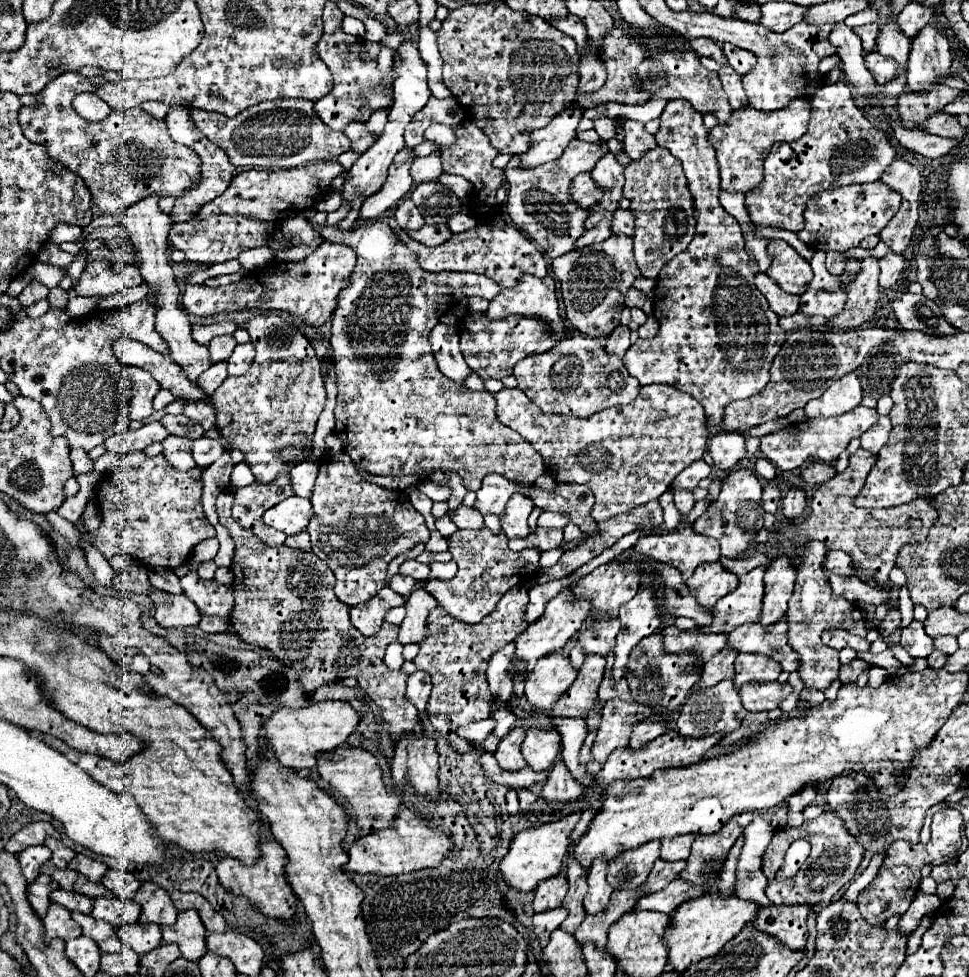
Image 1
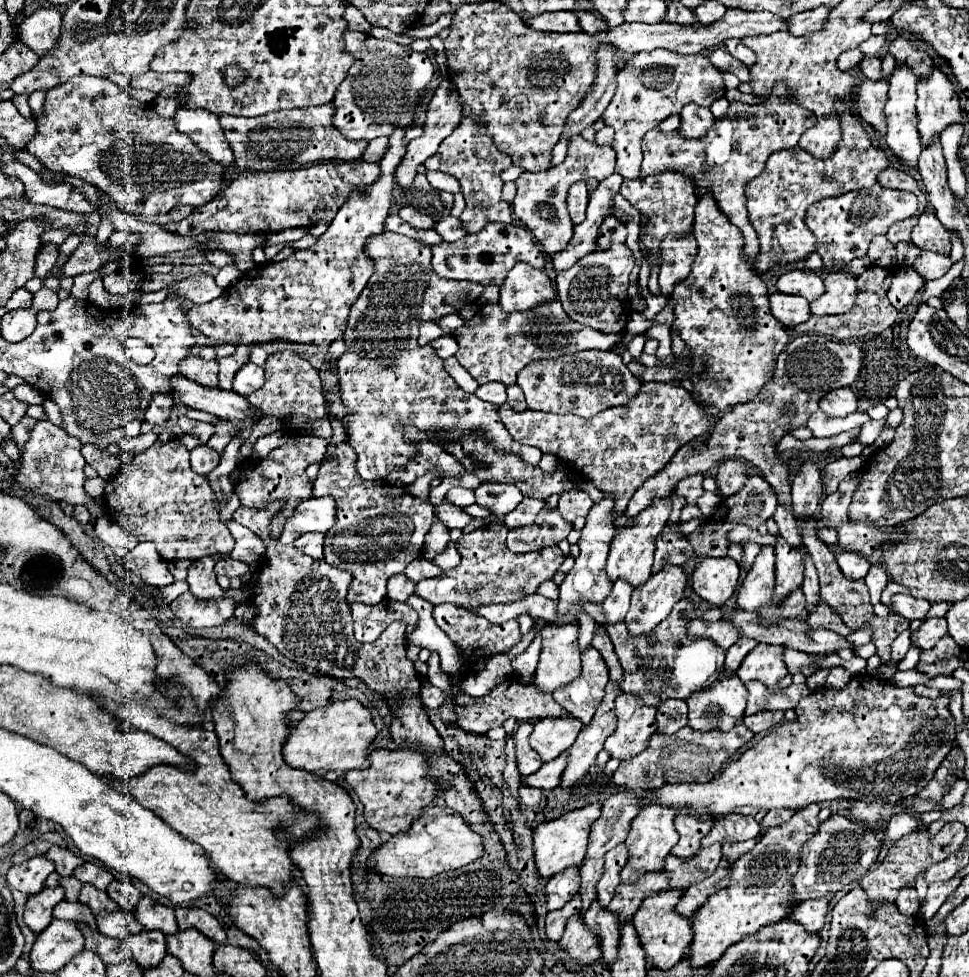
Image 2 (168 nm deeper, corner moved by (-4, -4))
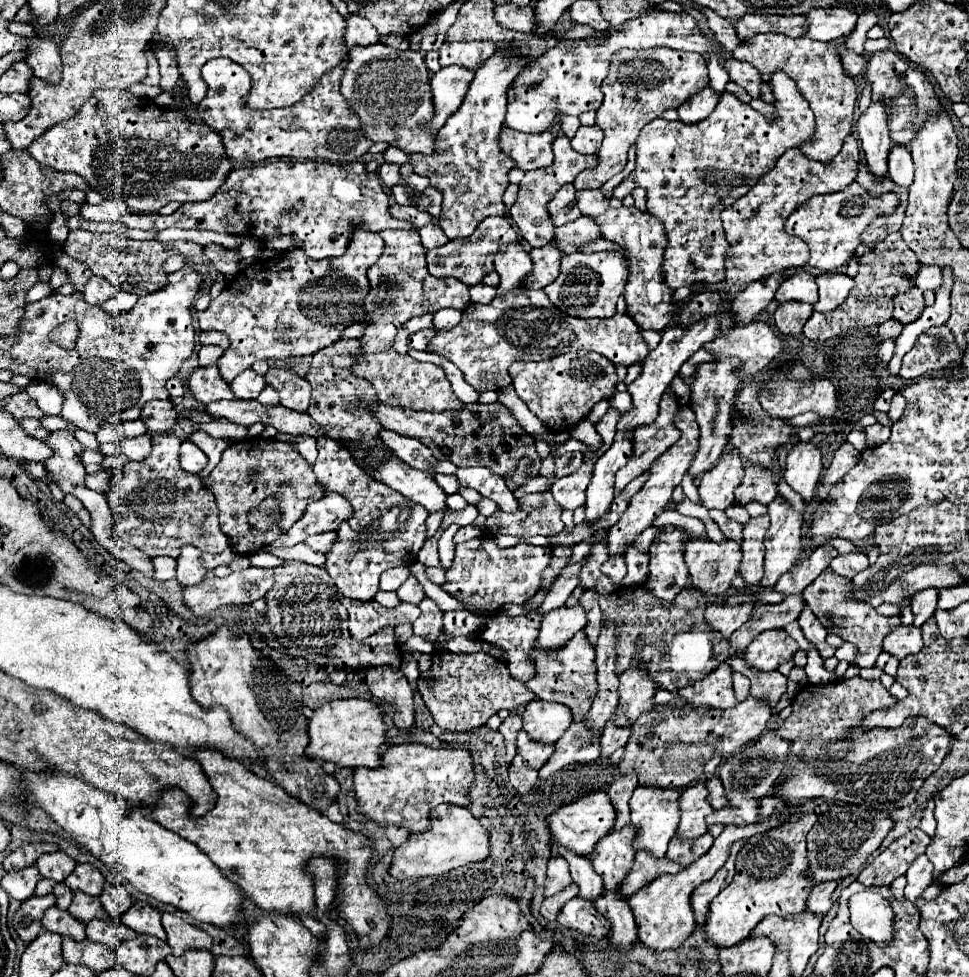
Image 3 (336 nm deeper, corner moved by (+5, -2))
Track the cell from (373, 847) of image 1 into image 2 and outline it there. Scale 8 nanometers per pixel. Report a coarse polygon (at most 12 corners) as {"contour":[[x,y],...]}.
{"contour":[[427,807],[409,833],[369,859],[391,877],[435,877],[483,855],[449,807]]}

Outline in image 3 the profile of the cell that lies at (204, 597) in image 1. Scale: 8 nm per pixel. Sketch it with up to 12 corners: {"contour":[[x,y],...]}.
{"contour":[[182,547],[176,579],[198,585],[208,571],[234,559],[232,547],[212,555]]}

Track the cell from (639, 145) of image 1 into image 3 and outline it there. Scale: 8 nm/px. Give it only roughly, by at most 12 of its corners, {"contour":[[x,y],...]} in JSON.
{"contour":[[796,83],[776,117],[720,95],[702,123],[656,118],[614,189],[648,191],[664,283],[724,279],[732,205],[810,139]]}

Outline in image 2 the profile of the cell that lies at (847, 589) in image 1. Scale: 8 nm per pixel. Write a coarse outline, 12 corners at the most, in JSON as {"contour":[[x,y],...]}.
{"contour":[[893,595],[895,611],[913,621],[927,617],[929,601]]}

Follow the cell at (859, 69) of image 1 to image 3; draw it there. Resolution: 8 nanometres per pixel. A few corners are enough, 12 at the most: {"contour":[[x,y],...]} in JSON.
{"contour":[[872,101],[858,117],[864,159],[886,177],[892,147],[886,105]]}

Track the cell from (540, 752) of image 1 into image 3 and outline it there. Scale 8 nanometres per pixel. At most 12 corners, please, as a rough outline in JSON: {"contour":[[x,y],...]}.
{"contour":[[536,699],[526,705],[522,729],[532,741],[556,743],[572,711]]}

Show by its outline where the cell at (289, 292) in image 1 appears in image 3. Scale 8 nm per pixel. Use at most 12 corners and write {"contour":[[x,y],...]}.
{"contour":[[384,241],[256,259],[196,311],[226,383],[312,355],[362,319]]}

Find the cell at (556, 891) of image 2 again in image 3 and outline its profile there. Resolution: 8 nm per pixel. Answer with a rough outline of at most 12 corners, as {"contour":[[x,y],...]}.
{"contour":[[566,859],[548,861],[544,897],[552,897],[574,883]]}

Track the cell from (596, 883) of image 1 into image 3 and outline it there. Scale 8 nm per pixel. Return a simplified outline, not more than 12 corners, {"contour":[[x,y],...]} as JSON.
{"contour":[[634,827],[612,831],[598,845],[594,871],[614,887],[634,861]]}

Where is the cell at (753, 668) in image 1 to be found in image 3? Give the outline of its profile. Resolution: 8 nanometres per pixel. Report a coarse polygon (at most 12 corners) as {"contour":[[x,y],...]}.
{"contour":[[784,629],[760,633],[744,661],[774,671],[798,651]]}

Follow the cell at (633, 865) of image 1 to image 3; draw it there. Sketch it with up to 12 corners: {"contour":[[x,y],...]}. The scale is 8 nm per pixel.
{"contour":[[636,787],[632,847],[664,857],[678,825],[678,791]]}

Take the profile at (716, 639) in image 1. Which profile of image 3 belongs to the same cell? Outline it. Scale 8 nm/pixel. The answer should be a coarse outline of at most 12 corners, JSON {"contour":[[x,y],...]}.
{"contour":[[710,603],[704,619],[728,639],[750,619],[750,603],[720,607]]}

